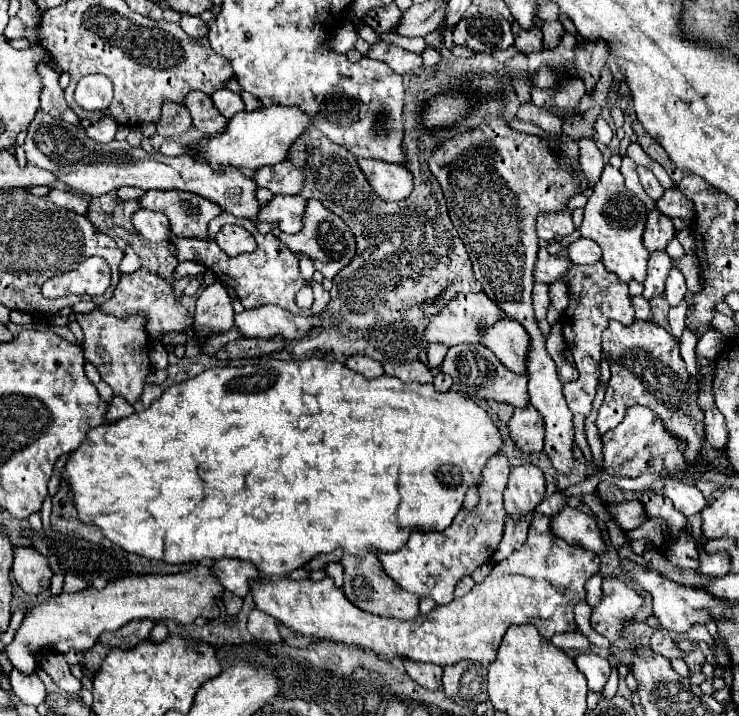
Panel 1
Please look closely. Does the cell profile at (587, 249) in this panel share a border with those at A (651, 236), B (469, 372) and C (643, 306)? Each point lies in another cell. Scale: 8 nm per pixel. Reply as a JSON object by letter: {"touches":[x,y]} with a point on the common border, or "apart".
{"A":"apart","B":"apart","C":"apart"}

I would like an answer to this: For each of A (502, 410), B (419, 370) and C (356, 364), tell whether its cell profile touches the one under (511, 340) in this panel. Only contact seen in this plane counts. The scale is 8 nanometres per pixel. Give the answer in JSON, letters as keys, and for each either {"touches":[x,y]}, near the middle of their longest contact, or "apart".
{"A":"apart","B":"apart","C":"apart"}

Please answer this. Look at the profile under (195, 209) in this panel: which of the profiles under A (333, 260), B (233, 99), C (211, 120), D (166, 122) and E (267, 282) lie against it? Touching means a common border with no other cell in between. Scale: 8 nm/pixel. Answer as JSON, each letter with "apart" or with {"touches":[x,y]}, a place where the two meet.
{"A":"apart","B":"apart","C":"apart","D":"apart","E":{"touches":[207,230]}}

